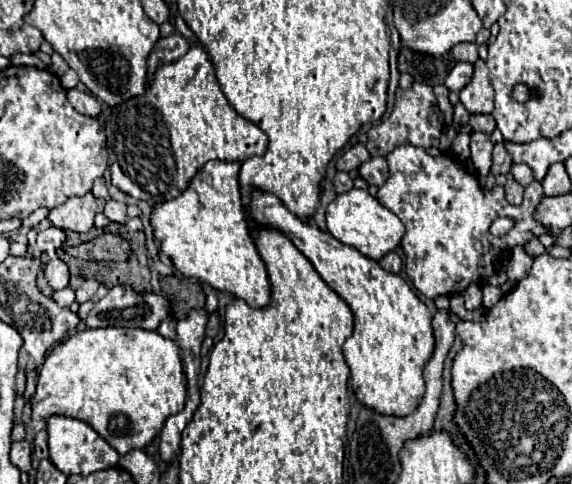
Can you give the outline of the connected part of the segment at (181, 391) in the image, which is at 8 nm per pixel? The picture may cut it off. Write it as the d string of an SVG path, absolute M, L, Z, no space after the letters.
M105 327L85 329L65 341L61 341L45 359L39 369L37 389L31 397L33 419L49 419L53 415L65 415L89 423L119 455L131 449L143 449L161 431L163 421L171 413L183 409L187 397L185 373L181 365L181 353L175 341L161 337L155 331Z

